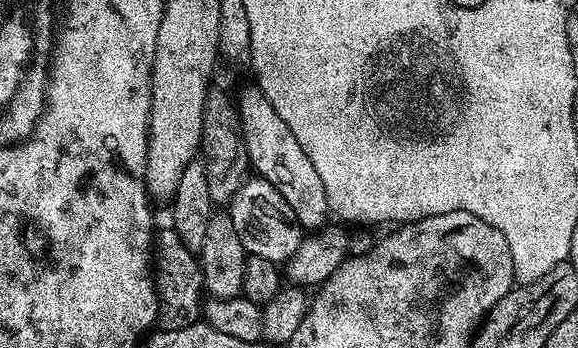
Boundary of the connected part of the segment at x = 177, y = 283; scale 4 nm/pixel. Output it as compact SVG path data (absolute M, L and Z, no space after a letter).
M165 226L154 236L154 252L158 263L154 268L154 283L158 298L158 314L156 319L159 327L164 330L178 330L197 323L202 316L202 297L205 295L203 270L197 253L191 252L178 238L175 228Z

